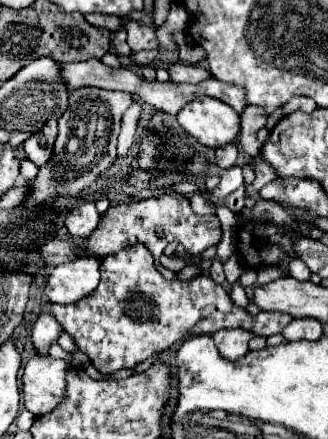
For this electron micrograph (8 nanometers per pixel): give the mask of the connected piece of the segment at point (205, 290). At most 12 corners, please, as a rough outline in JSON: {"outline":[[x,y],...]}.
{"outline":[[146,245],[54,305],[100,373],[242,327],[208,275],[170,281]]}

